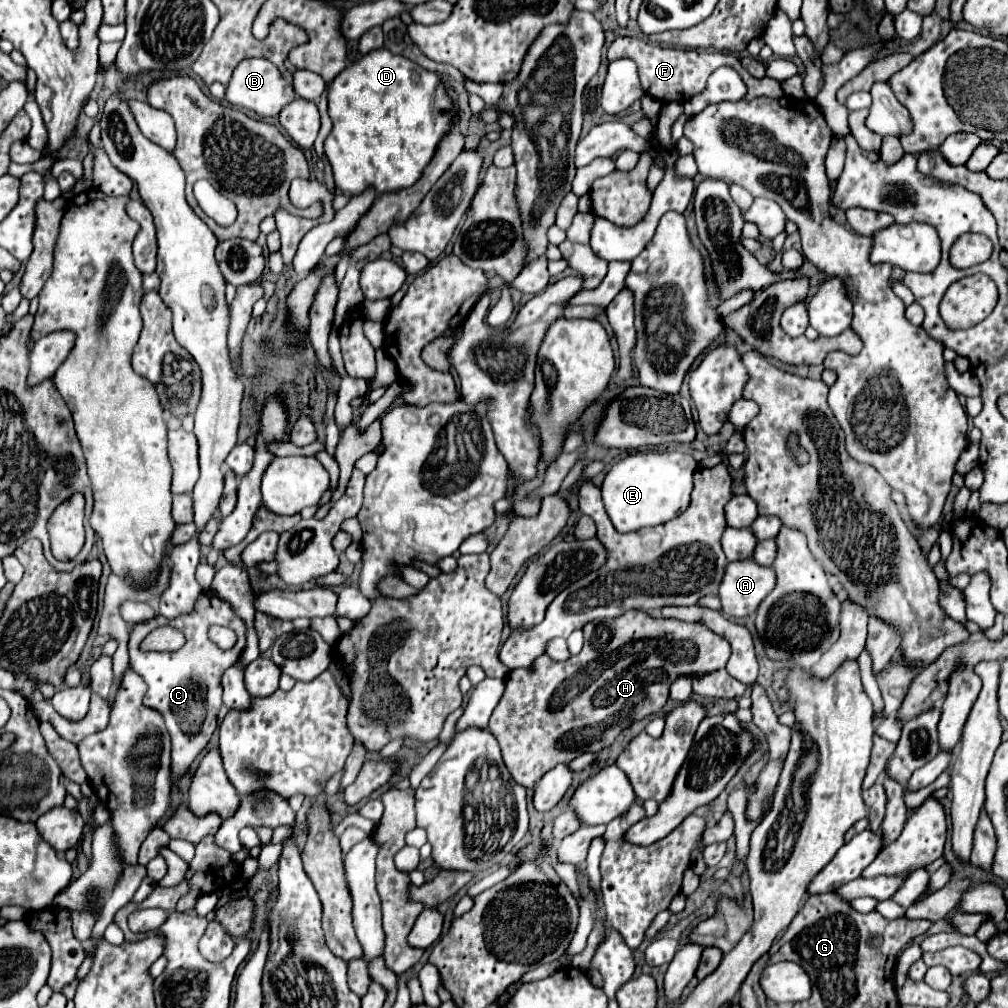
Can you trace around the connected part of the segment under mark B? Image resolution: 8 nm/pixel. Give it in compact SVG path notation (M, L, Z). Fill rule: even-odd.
M245 59L243 63L239 63L235 67L231 83L225 91L225 99L235 107L251 109L259 117L277 117L279 111L295 99L295 91L291 87L291 83L285 81L285 77L277 69L277 65L273 65L271 61L267 61L267 59Z

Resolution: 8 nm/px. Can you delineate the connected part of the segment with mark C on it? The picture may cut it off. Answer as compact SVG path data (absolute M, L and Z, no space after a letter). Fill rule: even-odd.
M203 591L191 613L179 615L177 619L165 619L157 615L155 619L135 623L129 627L129 667L143 677L147 683L147 691L143 695L143 705L159 711L163 715L165 727L171 735L173 743L173 777L181 777L187 773L193 765L193 759L207 747L213 731L217 729L217 713L221 707L221 677L223 673L239 659L243 647L245 647L245 621L233 611L229 601L217 597L213 591ZM171 625L185 633L187 643L179 651L171 653L143 653L139 651L139 643L147 633L151 633L155 627ZM211 625L223 625L237 633L237 643L233 649L223 651L215 643L209 641L207 629Z

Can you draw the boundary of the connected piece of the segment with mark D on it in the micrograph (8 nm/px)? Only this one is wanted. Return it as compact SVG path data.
M385 47L353 61L329 87L329 117L333 129L325 141L325 153L333 167L335 185L351 195L359 195L359 191L365 191L369 185L375 187L377 193L411 187L419 179L423 167L431 161L439 139L449 131L451 115L453 103L437 73L415 65L403 55L393 55Z

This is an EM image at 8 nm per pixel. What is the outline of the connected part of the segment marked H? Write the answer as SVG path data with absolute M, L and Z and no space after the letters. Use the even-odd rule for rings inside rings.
M627 611L615 619L591 621L583 627L585 643L579 655L563 663L541 655L529 669L513 669L505 677L505 693L495 707L489 731L495 735L503 761L511 777L531 789L555 765L567 763L581 753L599 753L633 721L659 713L669 697L669 685L679 675L701 675L723 669L731 649L729 643L699 623L679 623L677 619L653 617L645 611Z

